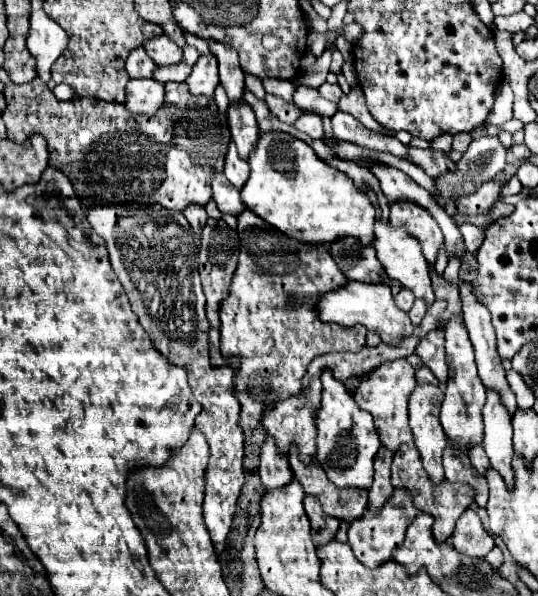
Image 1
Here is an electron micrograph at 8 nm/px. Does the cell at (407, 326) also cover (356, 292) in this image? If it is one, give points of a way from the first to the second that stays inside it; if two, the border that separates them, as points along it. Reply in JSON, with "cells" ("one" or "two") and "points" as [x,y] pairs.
{"cells":"one","points":[[386,303]]}

